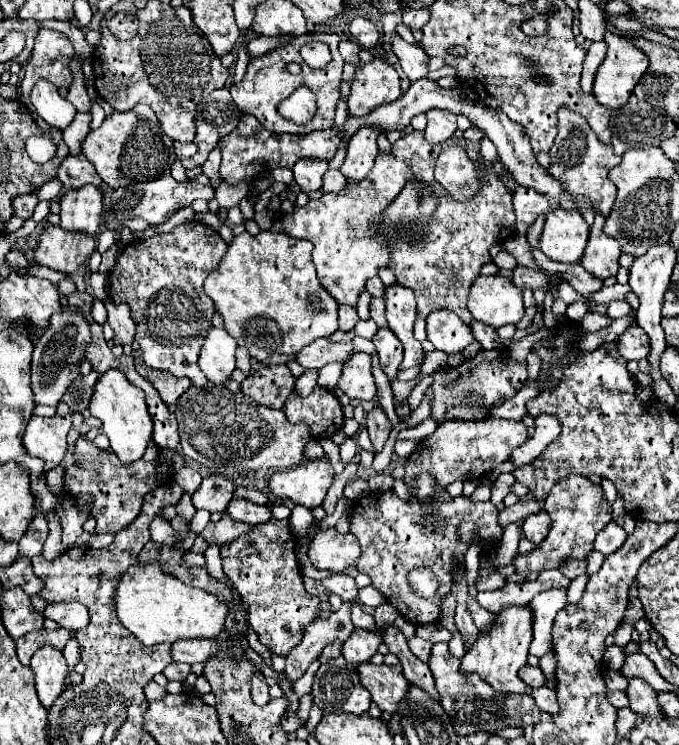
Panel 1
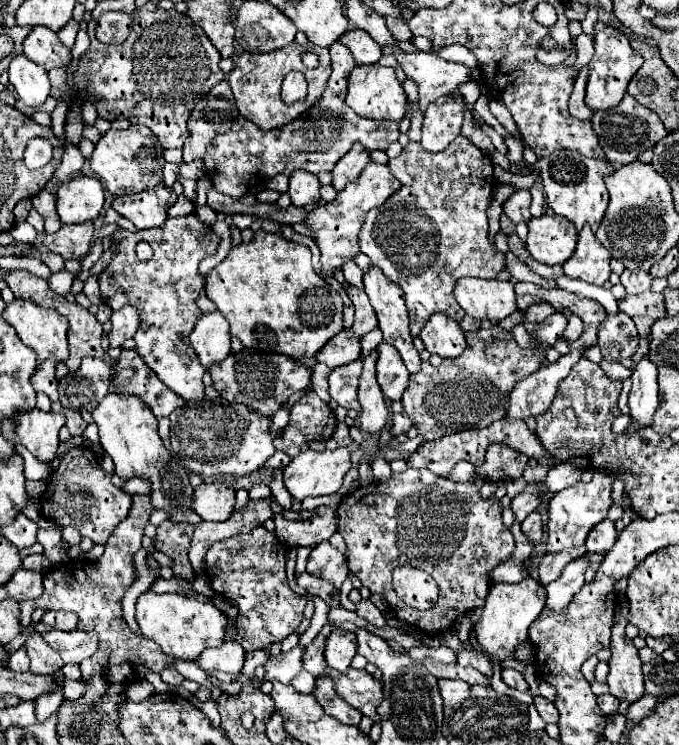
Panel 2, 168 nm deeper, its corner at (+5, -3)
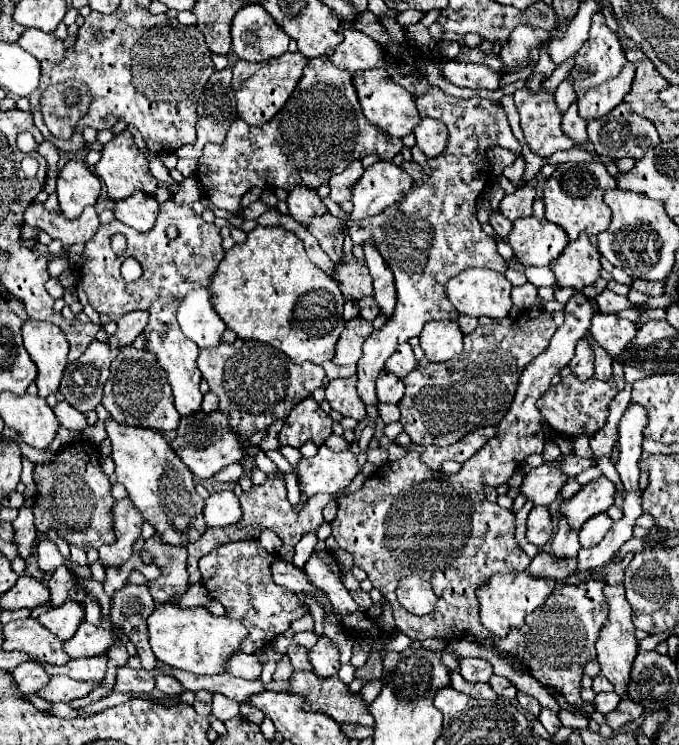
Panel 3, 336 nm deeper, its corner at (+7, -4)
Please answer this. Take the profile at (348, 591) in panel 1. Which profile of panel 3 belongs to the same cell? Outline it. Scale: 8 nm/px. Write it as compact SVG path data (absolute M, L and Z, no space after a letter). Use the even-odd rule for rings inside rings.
M277 558L271 564L271 572L273 572L275 584L281 584L281 586L285 586L287 590L291 590L295 594L299 594L299 592L313 592L313 594L323 596L323 592L319 592L317 588L313 588L313 584L309 584L305 572L297 570L291 562L285 562L285 560Z

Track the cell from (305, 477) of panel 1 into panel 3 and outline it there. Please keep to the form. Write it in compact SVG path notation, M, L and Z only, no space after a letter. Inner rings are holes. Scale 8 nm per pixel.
M325 444L319 448L319 452L313 456L313 458L303 458L299 460L299 466L297 466L297 474L299 474L299 488L301 492L305 492L307 496L313 496L313 494L337 494L341 492L343 488L347 488L351 484L351 480L359 474L359 464L357 464L357 456L351 452L351 450L345 450L345 452L333 452L329 450Z

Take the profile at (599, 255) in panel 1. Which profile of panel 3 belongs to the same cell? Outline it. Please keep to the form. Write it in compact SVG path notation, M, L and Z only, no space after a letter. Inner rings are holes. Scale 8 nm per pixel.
M581 234L575 242L569 242L561 256L549 264L555 274L557 286L569 286L583 290L599 278L599 252L591 246L587 234Z

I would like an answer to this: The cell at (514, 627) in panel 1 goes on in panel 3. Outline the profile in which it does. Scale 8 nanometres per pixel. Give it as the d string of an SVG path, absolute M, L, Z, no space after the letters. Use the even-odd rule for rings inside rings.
M527 570L517 572L517 574L493 574L491 580L487 580L477 590L477 598L479 598L479 606L481 606L481 610L479 610L481 624L489 632L493 632L501 638L507 636L507 632L513 626L523 626L527 614L531 614L533 610L543 606L547 596L553 592L555 584L557 582L553 578L533 578Z

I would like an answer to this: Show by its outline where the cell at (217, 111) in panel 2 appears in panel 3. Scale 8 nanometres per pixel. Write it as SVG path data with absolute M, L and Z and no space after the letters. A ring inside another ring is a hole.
M231 68L217 70L205 84L203 96L197 106L199 122L197 122L197 140L193 144L185 144L177 150L179 158L199 160L203 146L207 142L221 142L237 118L235 110L235 94L231 88Z

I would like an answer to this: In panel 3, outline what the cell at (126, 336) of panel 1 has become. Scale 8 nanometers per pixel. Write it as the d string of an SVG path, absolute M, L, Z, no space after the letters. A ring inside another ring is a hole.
M135 310L135 312L125 314L117 322L117 326L119 326L117 332L113 336L109 336L109 346L111 348L123 348L123 346L133 344L133 340L145 330L147 318L149 318L149 312L145 312L145 310Z

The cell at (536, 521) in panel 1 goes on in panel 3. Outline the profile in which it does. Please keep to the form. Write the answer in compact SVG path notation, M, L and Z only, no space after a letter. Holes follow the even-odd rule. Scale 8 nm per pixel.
M533 506L533 510L529 512L529 518L527 518L527 540L531 544L535 544L537 548L541 548L547 544L551 534L553 534L553 526L551 526L549 508Z

